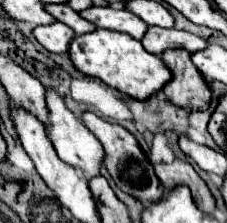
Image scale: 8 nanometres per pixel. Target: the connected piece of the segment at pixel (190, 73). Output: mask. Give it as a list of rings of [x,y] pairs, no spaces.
[[[165,50],[161,60],[171,70],[171,80],[163,86],[165,96],[181,106],[191,110],[207,110],[211,102],[211,90],[207,88],[201,72],[193,66],[191,54],[187,50]]]

